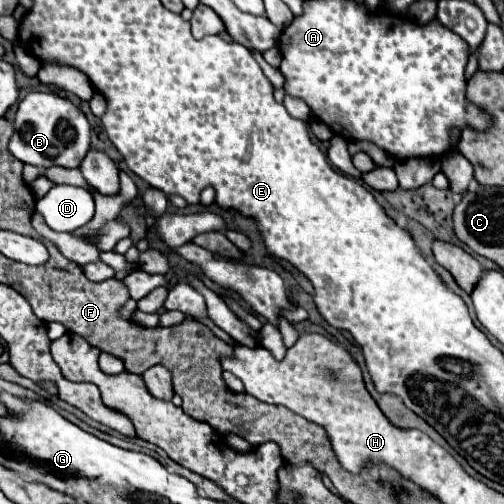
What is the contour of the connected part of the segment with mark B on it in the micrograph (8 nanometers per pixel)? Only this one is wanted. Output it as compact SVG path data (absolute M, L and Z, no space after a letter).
M32 91L18 103L14 135L8 149L22 163L30 163L42 169L52 165L78 167L90 149L90 123L70 99L56 93Z

